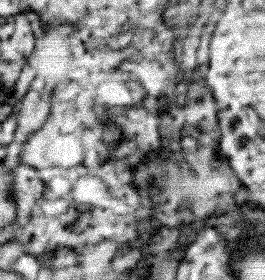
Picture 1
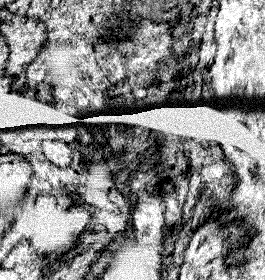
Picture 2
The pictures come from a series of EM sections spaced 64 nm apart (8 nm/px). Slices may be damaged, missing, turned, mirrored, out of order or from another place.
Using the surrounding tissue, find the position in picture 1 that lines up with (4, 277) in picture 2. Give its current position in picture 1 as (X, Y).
(21, 258)

